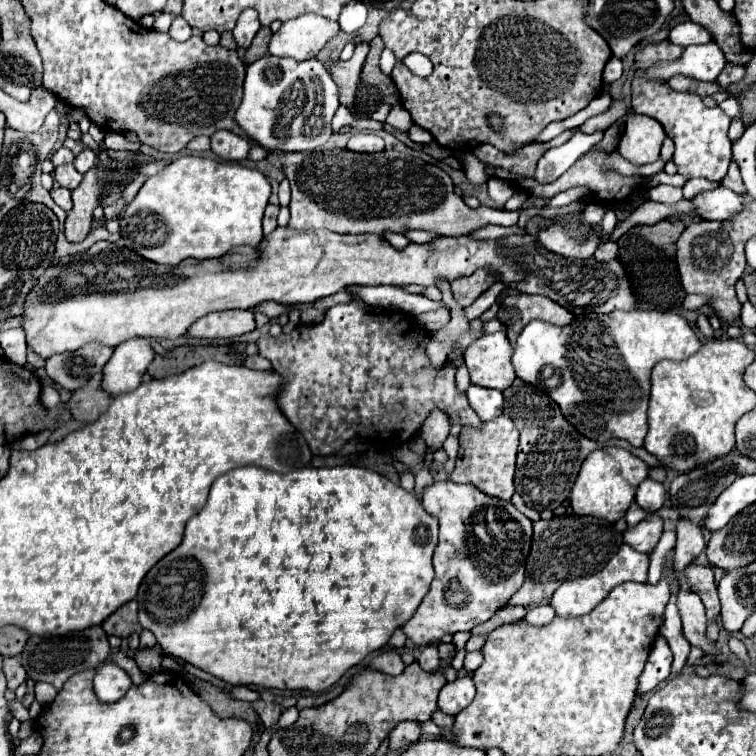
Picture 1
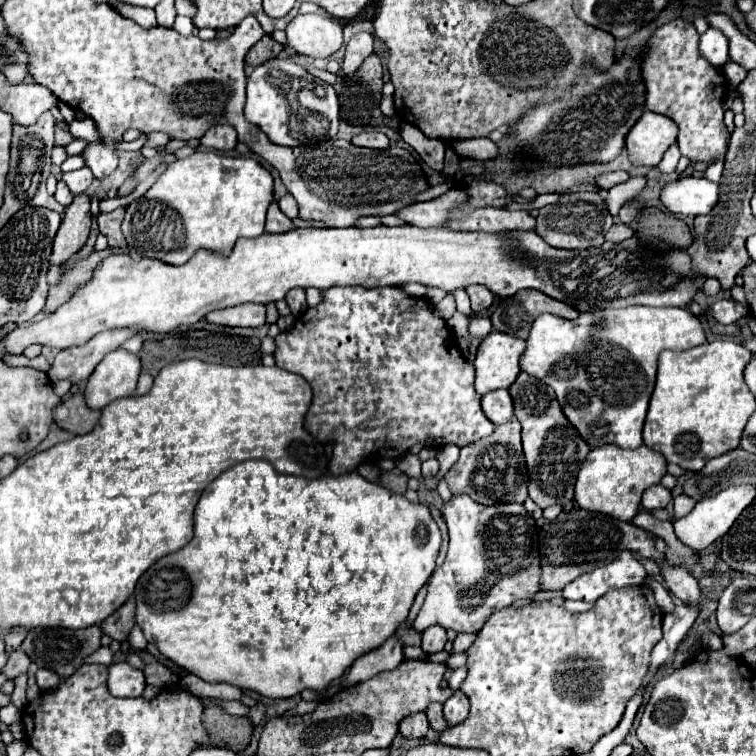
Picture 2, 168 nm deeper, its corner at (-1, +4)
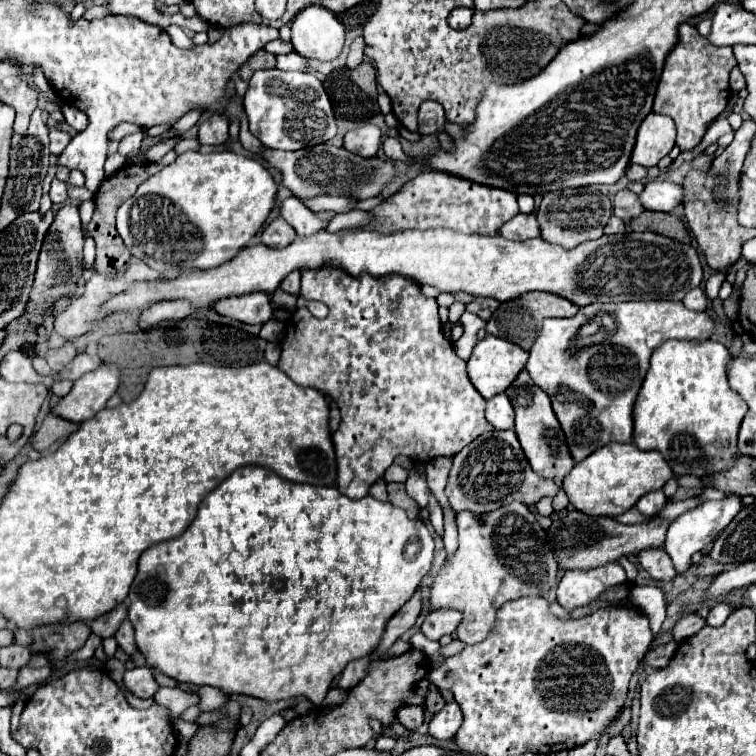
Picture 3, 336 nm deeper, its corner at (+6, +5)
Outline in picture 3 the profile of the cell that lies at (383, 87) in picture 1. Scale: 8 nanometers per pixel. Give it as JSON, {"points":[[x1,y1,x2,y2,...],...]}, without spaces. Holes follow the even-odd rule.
{"points":[[362,63,356,69,336,69,322,83,336,117,350,121,364,121,380,113,376,103,376,69]]}

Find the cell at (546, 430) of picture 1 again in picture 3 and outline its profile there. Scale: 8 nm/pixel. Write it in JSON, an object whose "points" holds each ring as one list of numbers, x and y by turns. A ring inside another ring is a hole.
{"points":[[524,369,516,381,506,389,506,395,516,411,516,435,520,439,520,445,530,461,530,465,534,467,534,471,542,477,548,477,552,479,556,485,558,485,558,495,554,497,554,511,562,511,568,507,568,495,562,491,562,479,572,471,574,467,574,461,568,453,568,445,566,445,566,439,562,435,562,429,560,429,560,423,552,411,552,405,550,405,550,397,530,379,528,371]]}

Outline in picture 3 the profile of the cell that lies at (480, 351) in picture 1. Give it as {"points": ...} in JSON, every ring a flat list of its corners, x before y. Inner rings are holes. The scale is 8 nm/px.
{"points":[[486,335,472,351,468,377,484,399,504,393,524,369,528,353,500,337]]}

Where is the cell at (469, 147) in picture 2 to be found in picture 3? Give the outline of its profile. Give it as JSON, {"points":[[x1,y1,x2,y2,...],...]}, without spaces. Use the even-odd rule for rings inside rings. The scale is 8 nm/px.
{"points":[[424,101,418,113,418,133,430,135,444,129,444,109,436,101]]}

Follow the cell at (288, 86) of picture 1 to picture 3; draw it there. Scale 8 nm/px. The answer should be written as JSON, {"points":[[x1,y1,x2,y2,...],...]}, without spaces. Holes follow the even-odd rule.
{"points":[[264,69,256,71,244,95,250,133,270,149,298,151,330,141,336,135,334,111,322,83,312,73]]}

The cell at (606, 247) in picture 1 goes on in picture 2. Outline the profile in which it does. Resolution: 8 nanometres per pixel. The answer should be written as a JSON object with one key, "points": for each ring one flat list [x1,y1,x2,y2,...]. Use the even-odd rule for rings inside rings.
{"points":[[613,224,611,230,605,234,605,240,613,242,613,244,619,244,619,242,631,238,631,236,633,236,631,226,627,226,627,224]]}

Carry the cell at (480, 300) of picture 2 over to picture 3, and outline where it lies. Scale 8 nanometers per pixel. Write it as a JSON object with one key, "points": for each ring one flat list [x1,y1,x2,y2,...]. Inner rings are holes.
{"points":[[478,297,476,301,472,301,472,303,468,303,468,305,466,305,466,311,470,311,470,313,478,315,480,319,488,321,488,319,492,317,492,313,498,309,498,305,500,305,500,301,498,301,498,299]]}

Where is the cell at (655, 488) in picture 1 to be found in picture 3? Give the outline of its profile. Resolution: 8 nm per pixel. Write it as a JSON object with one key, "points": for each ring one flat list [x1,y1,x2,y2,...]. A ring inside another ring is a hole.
{"points":[[652,491,652,493,644,495,644,497,636,503,636,509,638,509,642,515,652,517,652,515,658,515,664,505,666,505,664,493,662,493,662,491]]}

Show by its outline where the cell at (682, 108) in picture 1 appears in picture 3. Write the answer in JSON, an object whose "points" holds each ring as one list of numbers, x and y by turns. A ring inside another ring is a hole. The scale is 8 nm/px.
{"points":[[682,23,680,41,668,55,658,91,654,97,654,111,674,119,678,129,676,145,680,151,692,151,698,147,712,121,726,109,730,85,728,75,736,67,736,57,732,47,714,47,706,37,702,37,696,27]]}

